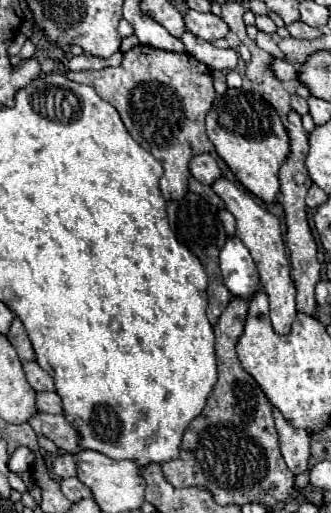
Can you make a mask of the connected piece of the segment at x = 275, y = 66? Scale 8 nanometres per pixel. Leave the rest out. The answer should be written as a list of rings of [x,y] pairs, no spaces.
[[[273,59],[269,63],[269,69],[273,71],[273,75],[279,79],[279,81],[293,81],[295,79],[295,65],[283,61],[283,59]]]

